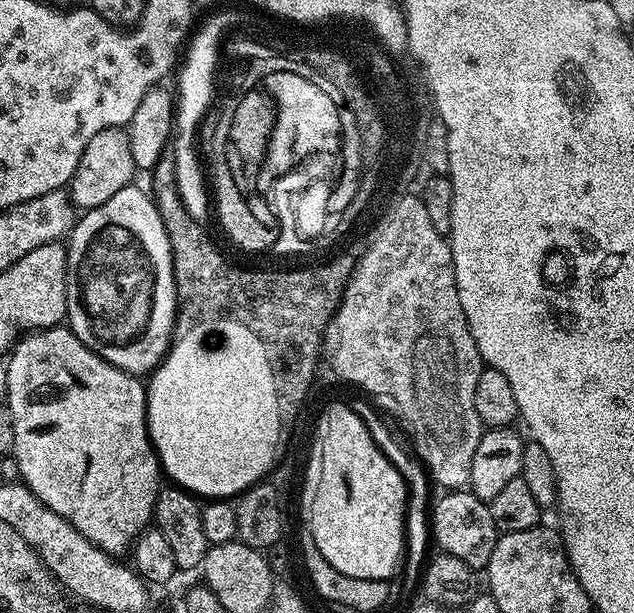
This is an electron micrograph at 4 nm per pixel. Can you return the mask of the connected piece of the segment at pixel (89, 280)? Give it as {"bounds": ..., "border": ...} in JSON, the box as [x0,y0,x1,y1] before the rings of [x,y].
{"bounds":[66,185,176,376],"border":[[[132,185],[121,189],[114,197],[109,197],[105,205],[97,205],[92,211],[83,211],[76,218],[74,227],[71,228],[69,238],[66,240],[67,248],[67,317],[66,326],[70,327],[80,341],[93,353],[97,353],[105,361],[109,361],[117,369],[121,369],[130,375],[146,376],[155,370],[163,362],[163,356],[167,354],[171,342],[172,331],[175,328],[176,316],[176,288],[174,281],[174,257],[171,249],[171,239],[163,224],[161,213],[155,205],[155,200],[146,190],[142,191],[138,185]]]}

